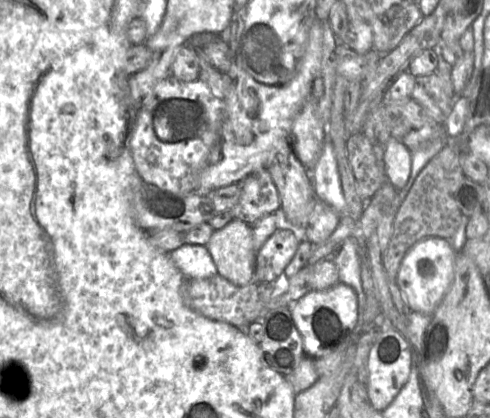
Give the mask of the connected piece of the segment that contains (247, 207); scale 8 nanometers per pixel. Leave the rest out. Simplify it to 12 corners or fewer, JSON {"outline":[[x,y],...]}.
{"outline":[[266,169],[237,184],[234,219],[251,226],[281,208],[277,188]]}

